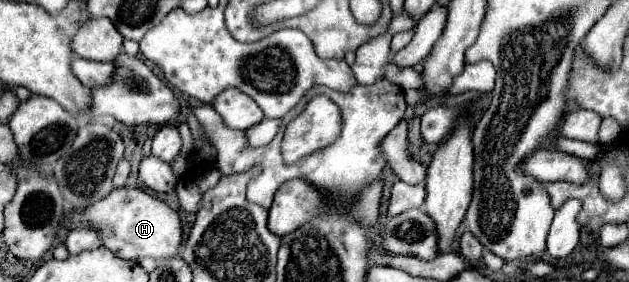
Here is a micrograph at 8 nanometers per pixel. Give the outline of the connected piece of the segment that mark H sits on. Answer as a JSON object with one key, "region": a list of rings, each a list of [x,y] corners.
{"region":[[[132,187],[112,189],[112,193],[106,199],[88,207],[88,211],[68,217],[64,221],[64,227],[66,229],[96,227],[102,235],[104,247],[108,247],[114,255],[122,259],[134,259],[134,261],[142,257],[162,259],[168,255],[176,255],[176,249],[182,241],[182,227],[178,213],[172,211],[166,203],[150,197],[146,191]]]}

